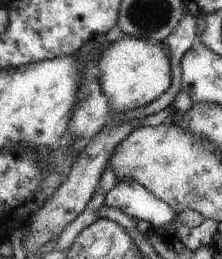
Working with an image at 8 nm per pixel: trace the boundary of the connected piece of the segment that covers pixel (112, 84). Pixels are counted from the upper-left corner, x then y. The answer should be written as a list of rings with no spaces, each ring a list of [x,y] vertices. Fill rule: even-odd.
[[[122,38],[110,42],[101,51],[97,61],[97,78],[103,95],[114,114],[126,113],[144,107],[164,93],[172,83],[170,56],[161,45],[138,38]]]

